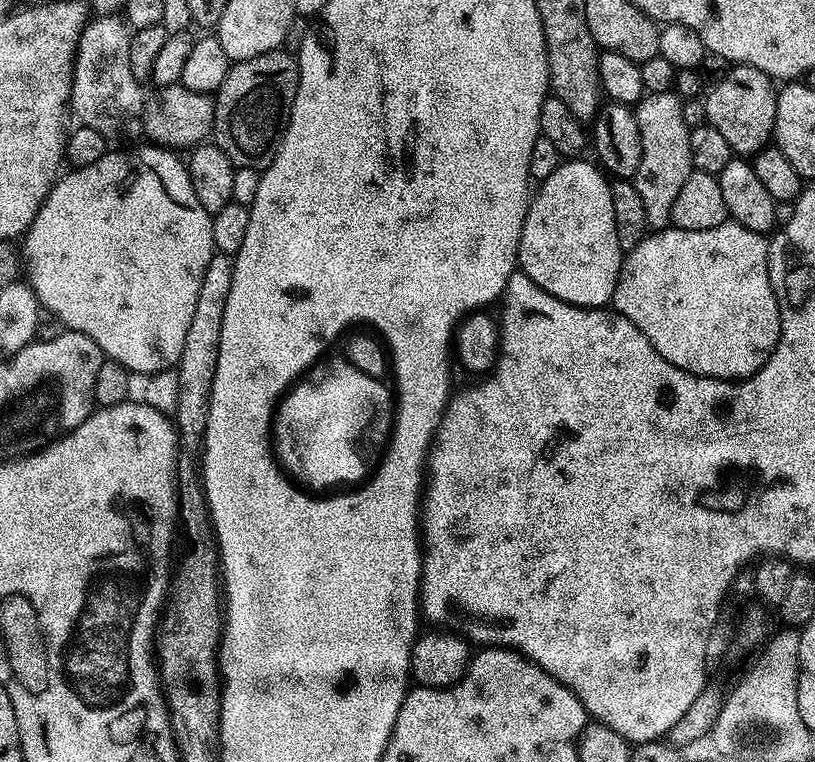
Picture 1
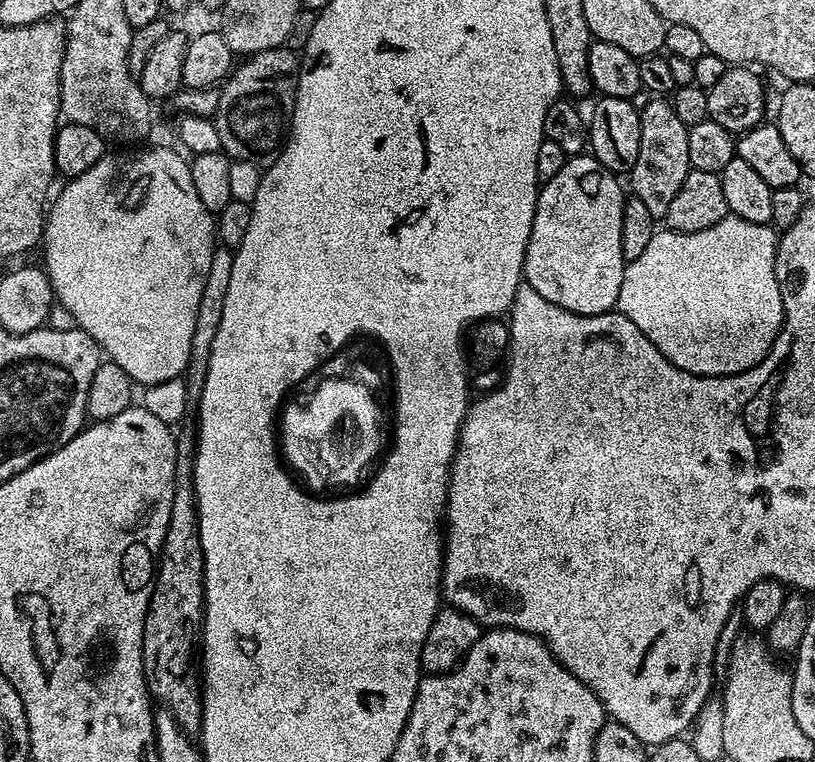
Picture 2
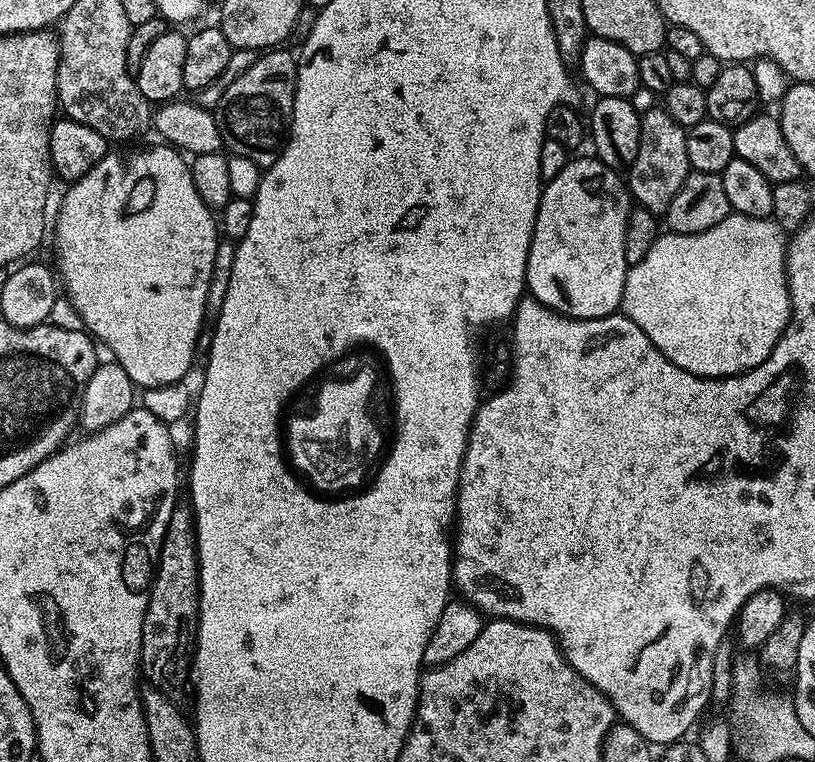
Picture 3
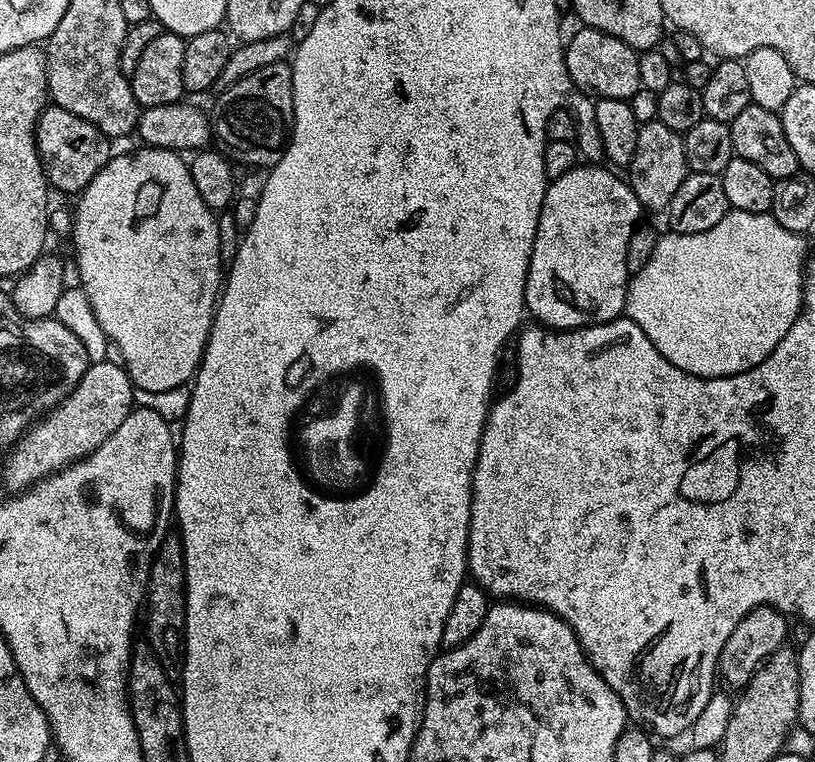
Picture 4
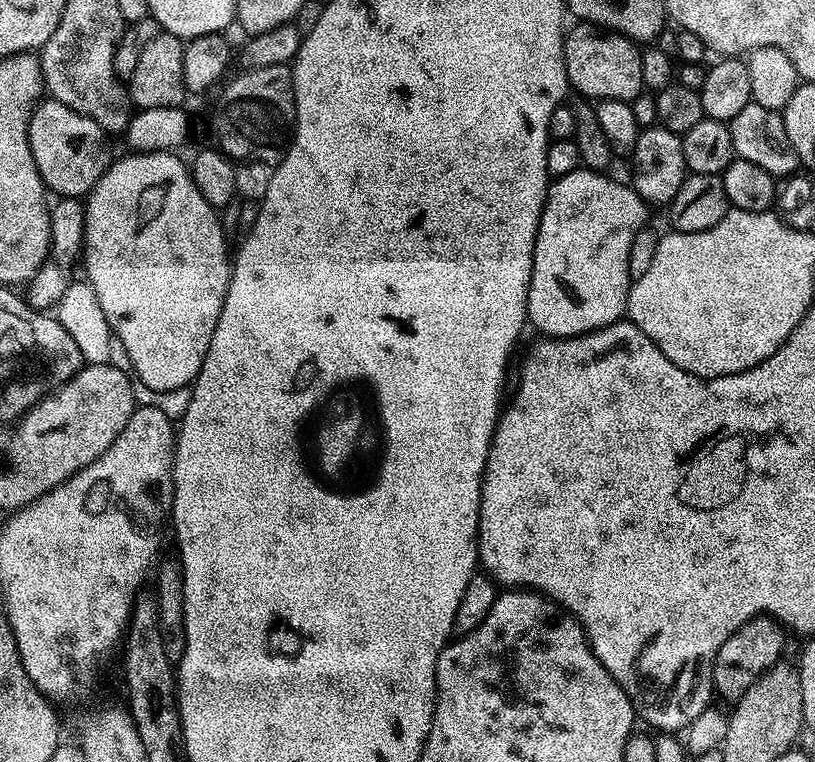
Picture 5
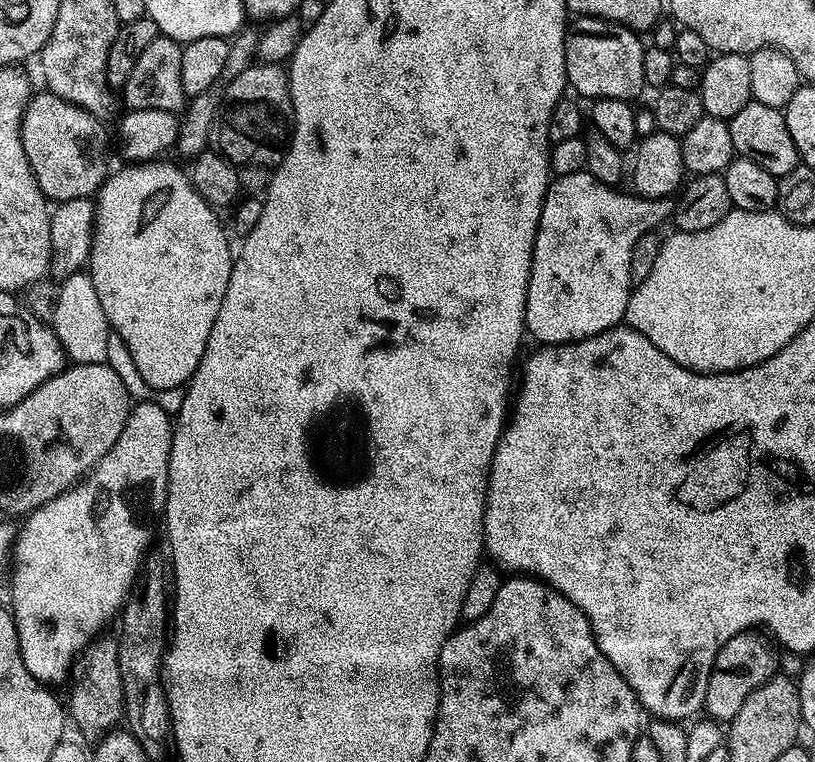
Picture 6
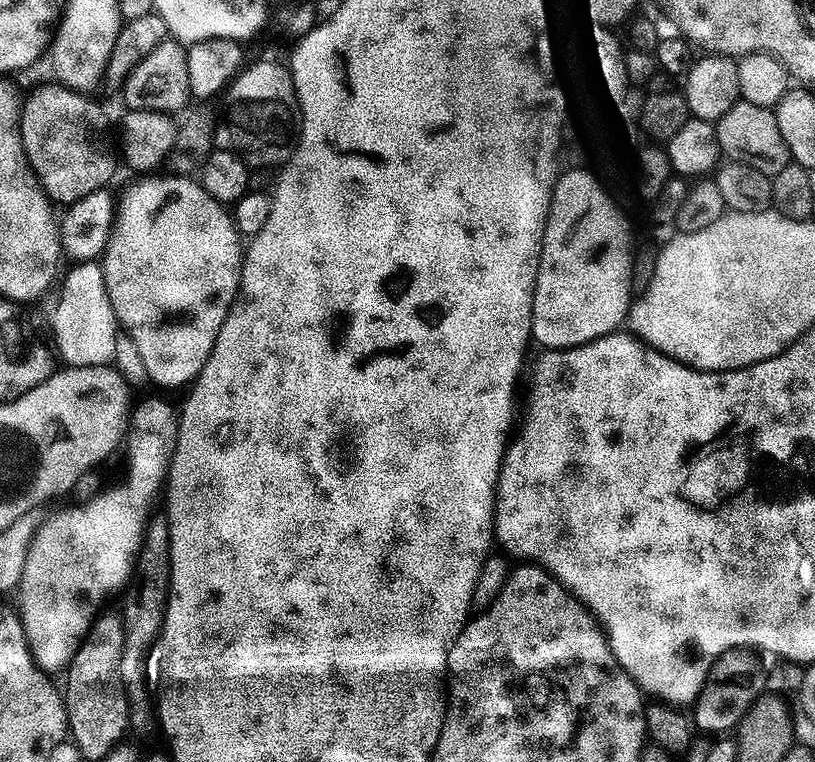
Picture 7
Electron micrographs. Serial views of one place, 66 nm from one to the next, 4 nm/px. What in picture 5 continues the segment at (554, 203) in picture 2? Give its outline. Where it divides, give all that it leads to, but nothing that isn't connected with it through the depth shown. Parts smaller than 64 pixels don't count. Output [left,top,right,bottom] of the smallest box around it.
[527,166,646,337]

